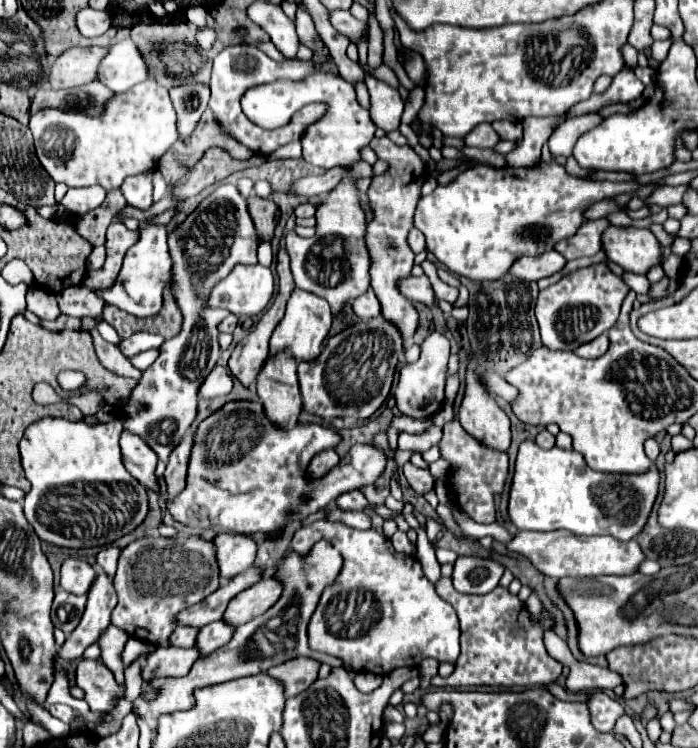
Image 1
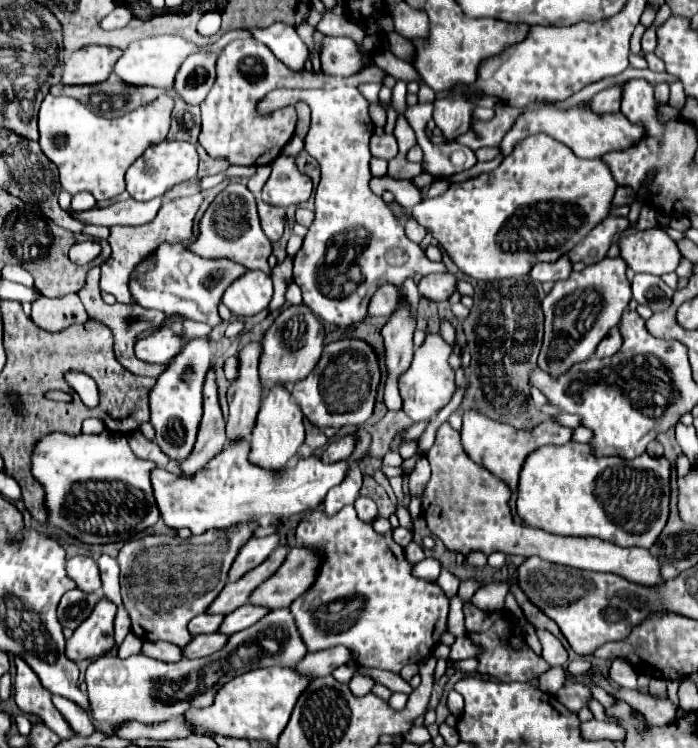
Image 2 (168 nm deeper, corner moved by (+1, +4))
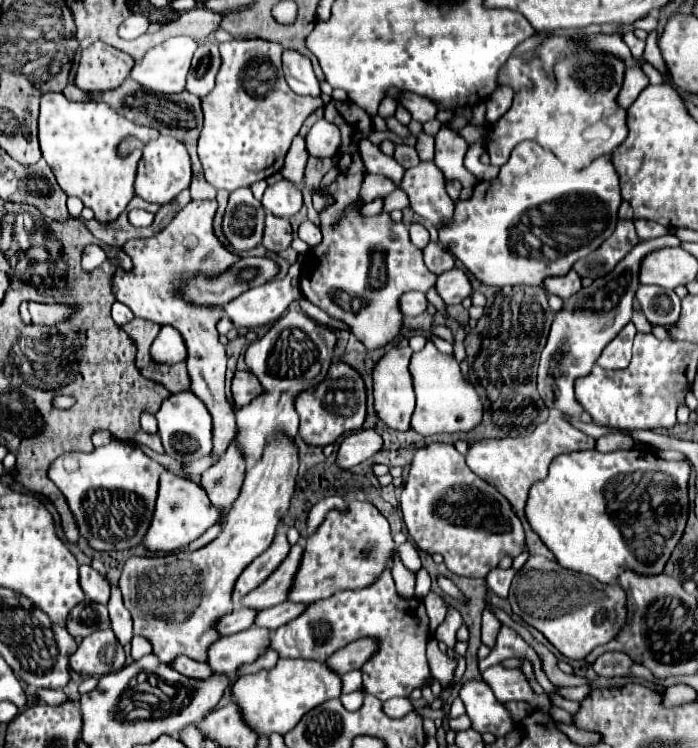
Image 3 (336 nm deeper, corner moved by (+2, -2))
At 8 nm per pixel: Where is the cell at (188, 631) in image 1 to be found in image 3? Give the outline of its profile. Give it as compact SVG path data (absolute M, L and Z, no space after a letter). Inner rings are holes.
M237 608L233 610L231 614L223 616L223 620L219 622L219 634L221 636L227 636L227 634L235 634L235 632L241 632L241 630L247 630L255 624L255 616L257 616L257 610L255 608Z

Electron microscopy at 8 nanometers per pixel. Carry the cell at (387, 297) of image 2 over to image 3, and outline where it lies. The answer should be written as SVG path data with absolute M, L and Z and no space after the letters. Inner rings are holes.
M407 292L407 296L403 296L401 300L401 308L403 308L403 316L419 316L427 310L429 300L423 292Z

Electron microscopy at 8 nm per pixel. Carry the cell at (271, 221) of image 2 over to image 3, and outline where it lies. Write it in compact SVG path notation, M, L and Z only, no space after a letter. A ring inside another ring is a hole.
M267 214L265 218L265 236L263 236L263 246L269 252L281 252L289 248L293 236L291 236L291 224L285 218L277 218Z

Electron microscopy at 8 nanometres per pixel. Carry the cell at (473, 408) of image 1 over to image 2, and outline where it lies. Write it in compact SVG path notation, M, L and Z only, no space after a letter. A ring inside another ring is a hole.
M478 410L464 412L464 420L462 420L462 446L468 452L468 456L472 456L472 460L476 460L482 466L486 466L488 470L492 470L492 474L496 474L498 478L504 478L504 482L512 490L516 490L518 472L520 472L520 466L522 466L524 458L528 456L528 452L532 452L534 448L544 446L544 444L566 444L570 440L570 436L572 436L572 430L556 424L554 420L542 422L536 428L532 428L530 432L516 430L508 424L500 424L500 422L480 414Z

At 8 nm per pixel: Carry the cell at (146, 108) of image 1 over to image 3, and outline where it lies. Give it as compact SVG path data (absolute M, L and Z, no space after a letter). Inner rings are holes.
M61 92L41 94L39 112L39 146L45 162L51 166L57 184L67 196L77 196L87 208L95 212L95 220L109 224L119 218L135 196L135 174L141 150L135 150L127 158L117 156L117 146L123 138L137 136L141 142L155 140L159 132L149 126L139 126L125 116L117 114L105 102L73 102Z

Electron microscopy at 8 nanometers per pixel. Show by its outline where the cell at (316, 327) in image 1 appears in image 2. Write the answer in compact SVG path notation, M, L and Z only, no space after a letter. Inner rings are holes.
M298 304L298 306L288 306L282 310L282 314L274 320L274 324L268 328L268 332L262 338L262 356L260 356L260 378L264 382L264 392L266 382L276 382L276 384L284 384L284 386L292 386L296 380L304 378L310 374L310 370L316 366L322 348L324 348L324 326L320 322L320 318L316 318L316 314L312 314L312 310L308 310L308 306Z

